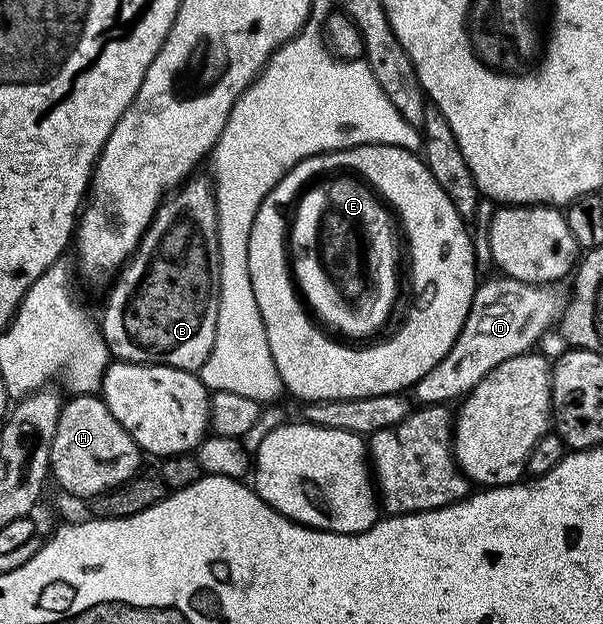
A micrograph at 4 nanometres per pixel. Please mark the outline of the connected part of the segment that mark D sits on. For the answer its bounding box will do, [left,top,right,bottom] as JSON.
[411,275,567,406]

